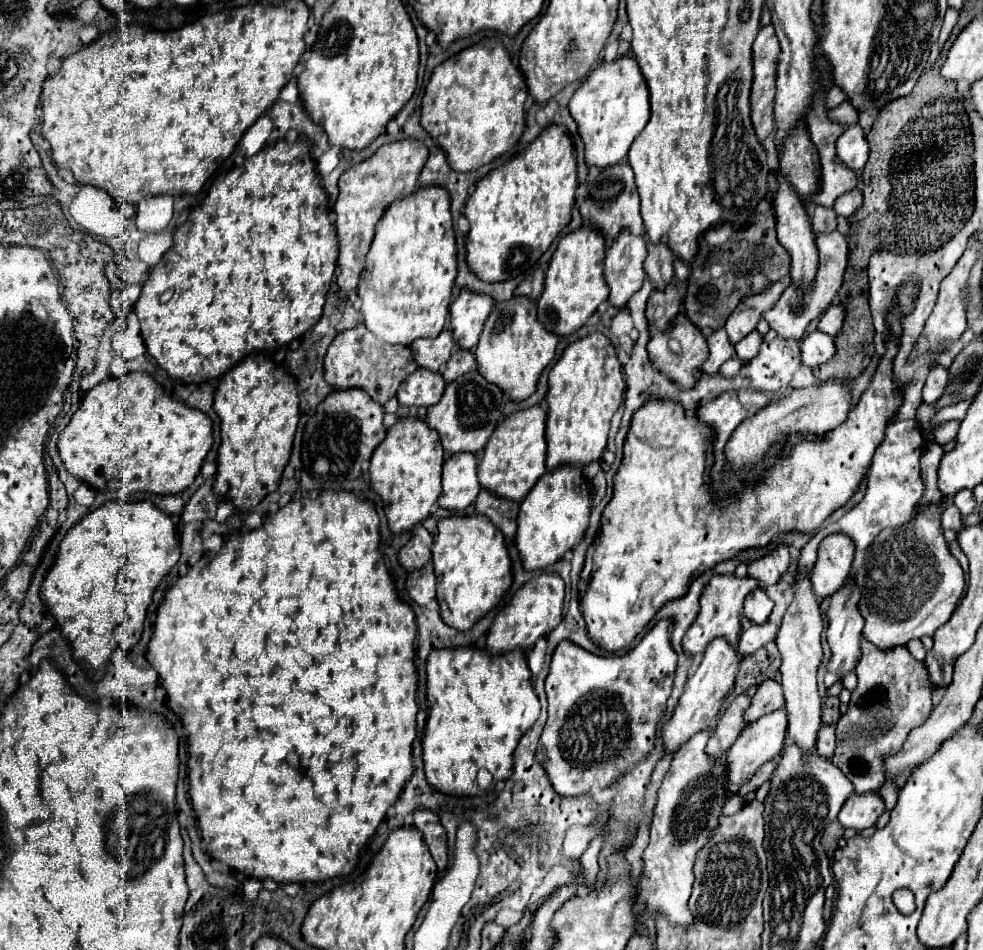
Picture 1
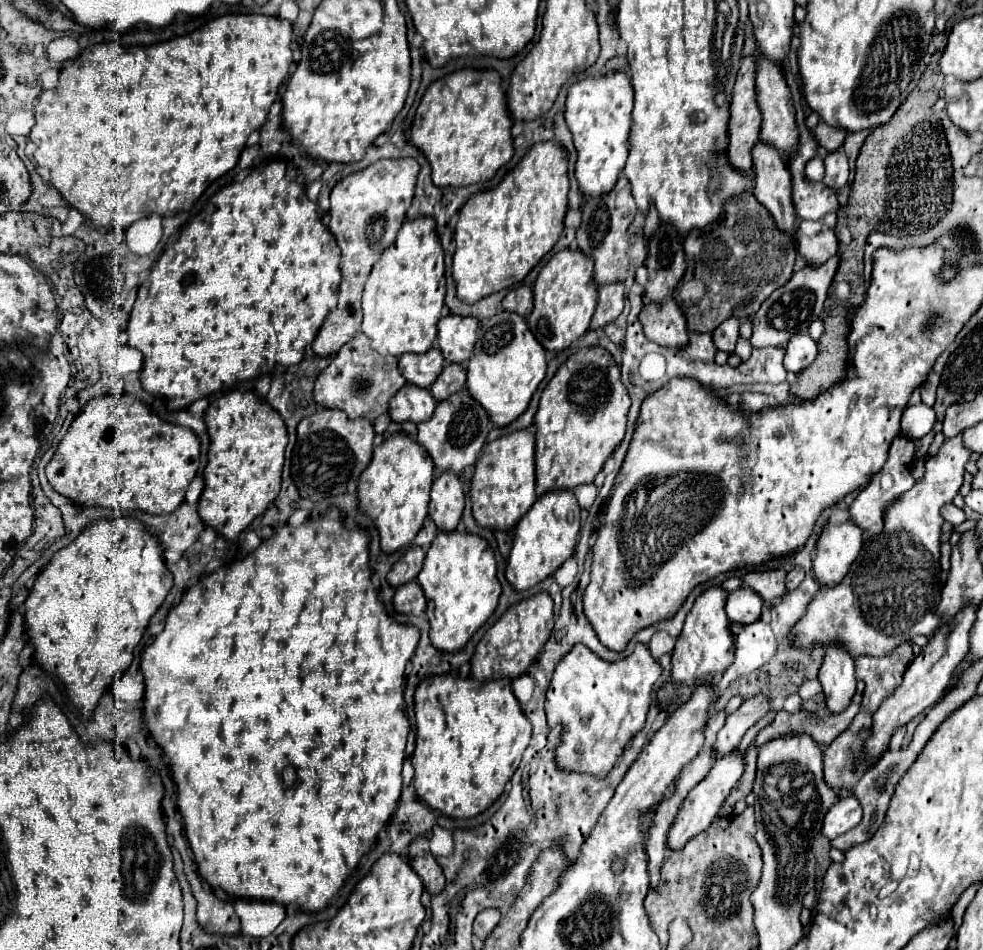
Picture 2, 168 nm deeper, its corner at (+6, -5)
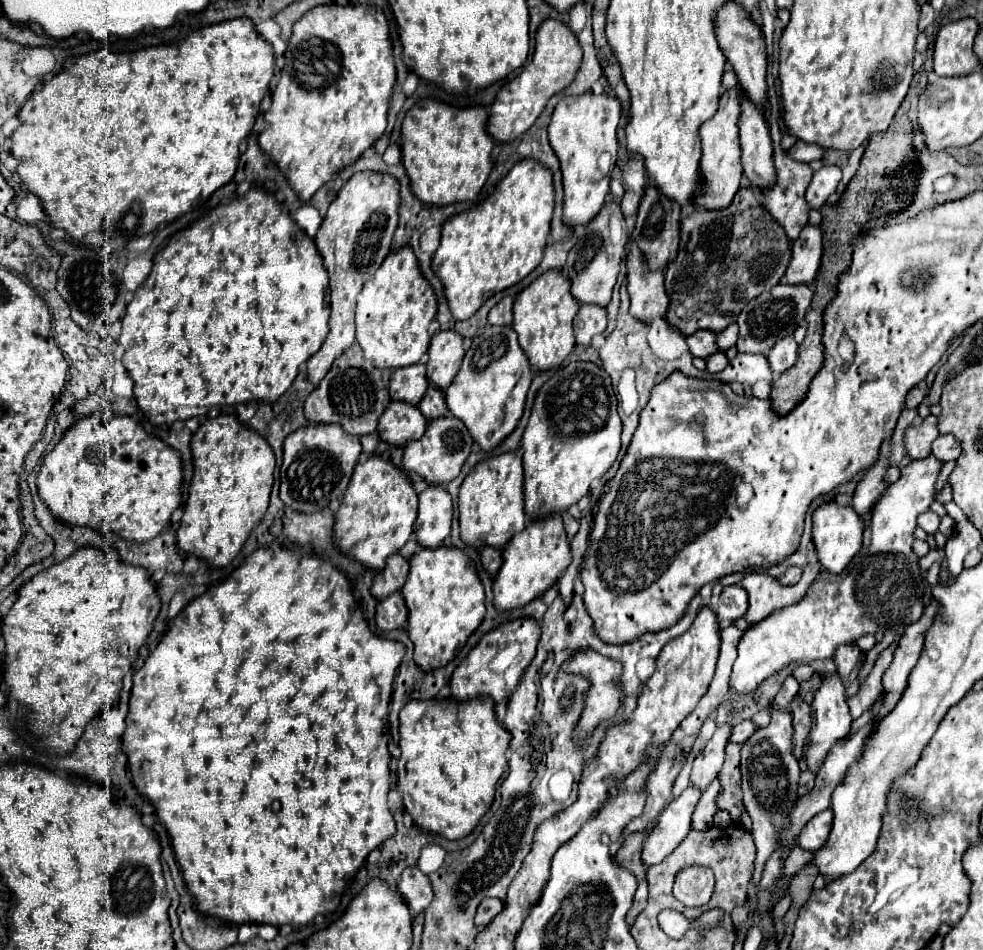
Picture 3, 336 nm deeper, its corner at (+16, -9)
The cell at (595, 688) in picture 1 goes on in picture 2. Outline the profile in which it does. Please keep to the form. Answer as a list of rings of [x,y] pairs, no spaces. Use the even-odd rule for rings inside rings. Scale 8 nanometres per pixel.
[[[638,643],[634,653],[618,663],[608,663],[596,657],[588,647],[574,645],[572,651],[566,653],[556,663],[552,673],[552,683],[546,691],[548,727],[562,725],[562,737],[556,747],[558,769],[566,773],[584,773],[604,779],[612,771],[616,761],[622,757],[628,741],[644,727],[652,703],[654,683],[660,679],[660,675],[662,675],[662,665],[652,657],[648,645],[644,643]]]

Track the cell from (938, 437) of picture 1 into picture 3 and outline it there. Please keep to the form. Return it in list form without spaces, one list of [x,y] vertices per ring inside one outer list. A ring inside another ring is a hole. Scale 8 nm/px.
[[[928,415],[916,425],[910,425],[904,433],[904,455],[910,459],[920,459],[930,455],[930,445],[938,437],[936,417]]]

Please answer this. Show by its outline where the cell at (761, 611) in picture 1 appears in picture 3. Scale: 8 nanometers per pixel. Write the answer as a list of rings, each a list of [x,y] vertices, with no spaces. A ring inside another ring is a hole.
[[[730,585],[724,587],[722,595],[720,595],[720,605],[718,605],[718,621],[720,623],[732,623],[740,617],[744,617],[748,609],[748,593],[738,587],[738,585]]]

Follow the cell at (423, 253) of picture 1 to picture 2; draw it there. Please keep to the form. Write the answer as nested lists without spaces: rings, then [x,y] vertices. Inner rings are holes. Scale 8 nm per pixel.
[[[424,215],[404,221],[394,243],[382,253],[364,285],[362,333],[380,355],[424,353],[434,345],[436,325],[442,317],[446,295],[444,251],[436,233],[434,217]]]

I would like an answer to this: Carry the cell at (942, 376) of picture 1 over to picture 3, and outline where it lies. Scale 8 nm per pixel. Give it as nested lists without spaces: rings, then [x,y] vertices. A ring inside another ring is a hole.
[[[920,381],[916,387],[910,389],[910,393],[908,393],[908,397],[906,397],[906,407],[908,407],[908,409],[916,409],[916,407],[924,401],[926,395],[928,395],[926,381]]]

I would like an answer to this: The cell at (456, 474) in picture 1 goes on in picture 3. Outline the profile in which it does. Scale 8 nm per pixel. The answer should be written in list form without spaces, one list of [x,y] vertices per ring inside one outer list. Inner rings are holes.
[[[426,487],[420,493],[416,519],[416,541],[422,547],[436,549],[450,535],[452,499],[444,487]]]

